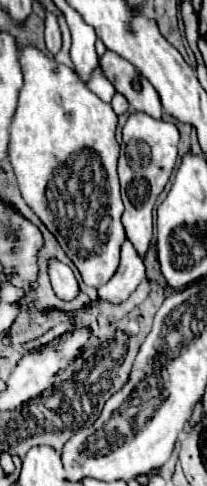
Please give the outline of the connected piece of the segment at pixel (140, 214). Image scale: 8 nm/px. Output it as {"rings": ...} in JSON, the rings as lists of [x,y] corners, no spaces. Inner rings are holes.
{"rings":[[[132,112],[126,126],[124,126],[124,140],[122,140],[122,154],[118,162],[118,174],[120,174],[120,186],[122,186],[122,200],[124,200],[124,216],[122,224],[126,228],[128,240],[140,250],[140,254],[146,254],[152,238],[152,210],[156,206],[158,194],[164,190],[172,168],[178,158],[178,130],[174,124],[168,124],[164,120],[148,118],[148,114]],[[134,142],[144,142],[150,148],[150,156],[130,156],[128,146]]]}

